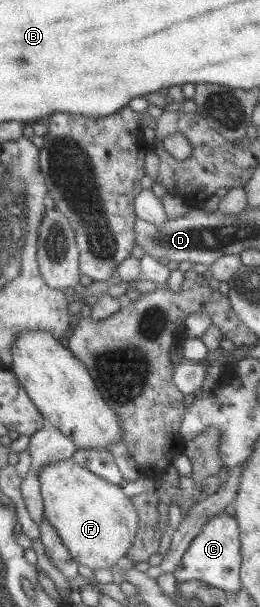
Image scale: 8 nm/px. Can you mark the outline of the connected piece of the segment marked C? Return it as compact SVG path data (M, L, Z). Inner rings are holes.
M225 512L207 519L201 531L193 537L187 551L183 553L179 565L172 569L177 583L195 581L222 591L241 591L239 570L241 565L240 538L237 521Z

